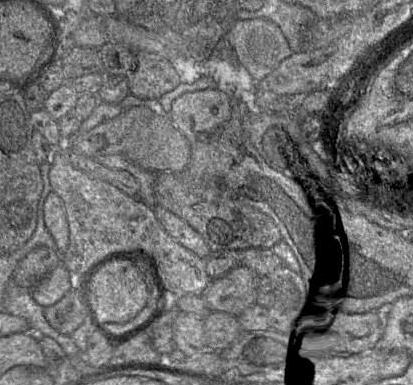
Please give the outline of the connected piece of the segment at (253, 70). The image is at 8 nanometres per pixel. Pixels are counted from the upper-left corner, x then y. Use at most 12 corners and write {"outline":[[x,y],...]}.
{"outline":[[268,19],[237,20],[224,38],[256,82],[293,54]]}

